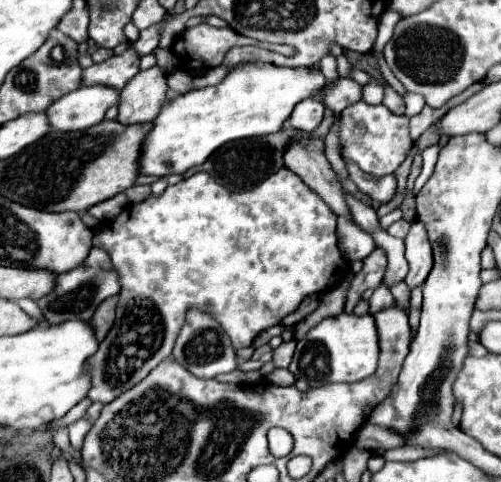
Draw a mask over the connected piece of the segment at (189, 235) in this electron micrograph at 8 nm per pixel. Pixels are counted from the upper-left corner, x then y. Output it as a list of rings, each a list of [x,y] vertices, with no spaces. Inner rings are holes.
[[[281,167],[281,171],[277,171],[277,175],[271,175],[269,179],[265,179],[263,183],[259,183],[253,189],[231,191],[201,171],[201,173],[191,175],[189,179],[179,181],[177,185],[169,185],[161,195],[151,193],[145,201],[135,203],[135,205],[127,205],[111,223],[103,223],[93,237],[93,247],[109,253],[113,267],[119,275],[121,293],[119,293],[119,305],[117,305],[117,317],[113,323],[113,329],[99,343],[97,353],[91,359],[87,359],[87,373],[91,375],[91,389],[89,389],[87,397],[91,401],[99,401],[105,405],[105,403],[111,403],[113,399],[117,399],[117,395],[135,387],[139,381],[143,381],[157,367],[157,363],[161,363],[163,359],[167,359],[171,355],[173,345],[177,341],[177,335],[179,335],[181,327],[185,325],[185,311],[189,311],[189,307],[201,307],[201,311],[211,311],[211,315],[217,319],[217,323],[221,323],[223,331],[229,335],[233,349],[237,351],[237,349],[249,347],[261,331],[269,329],[271,325],[277,325],[285,315],[293,313],[305,297],[315,295],[319,291],[325,293],[325,291],[333,289],[349,267],[347,259],[341,255],[341,251],[337,247],[335,225],[337,225],[337,215],[329,209],[329,205],[315,191],[311,191],[293,171],[289,171],[285,167]]]

